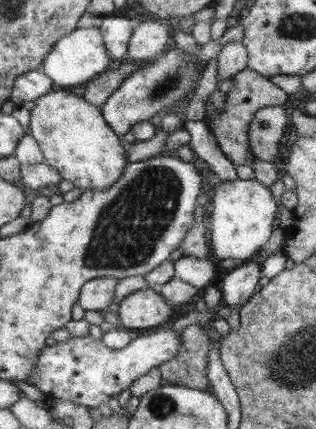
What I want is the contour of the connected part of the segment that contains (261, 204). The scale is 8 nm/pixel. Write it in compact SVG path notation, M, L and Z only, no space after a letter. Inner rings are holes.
M235 179L215 187L211 201L212 212L208 218L210 250L219 259L248 261L267 243L277 217L277 203L269 188L255 179Z

